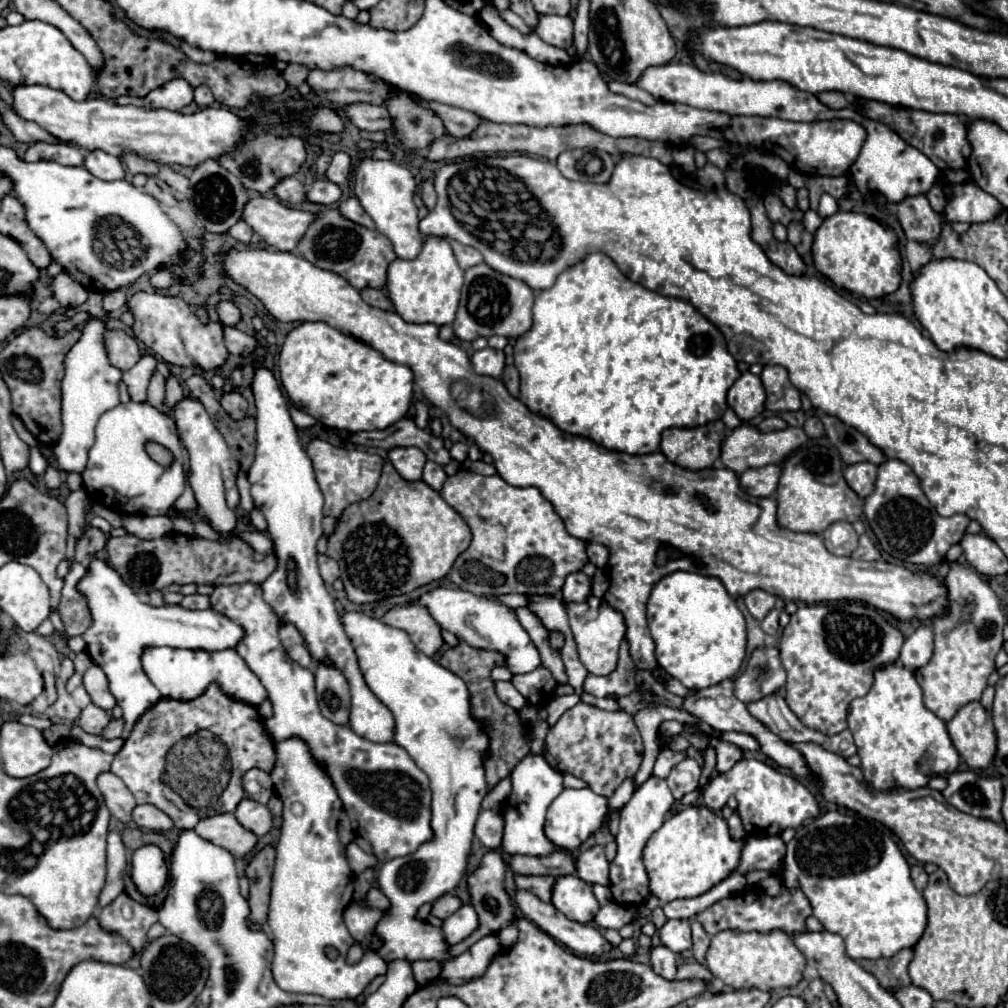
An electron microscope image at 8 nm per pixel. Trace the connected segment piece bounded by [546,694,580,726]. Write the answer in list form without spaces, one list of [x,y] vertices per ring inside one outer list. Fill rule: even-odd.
[[[578,694],[552,698],[552,700],[546,704],[546,710],[548,710],[548,724],[554,726],[556,720],[562,716],[562,712],[566,712],[566,710],[572,708],[572,706],[576,706],[578,702],[580,702],[580,696],[578,696]]]

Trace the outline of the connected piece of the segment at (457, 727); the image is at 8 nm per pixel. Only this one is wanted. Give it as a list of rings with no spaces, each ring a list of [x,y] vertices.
[[[344,612],[342,614],[342,624],[346,630],[346,636],[350,638],[360,670],[366,678],[366,684],[370,690],[382,700],[394,714],[396,728],[394,728],[394,738],[396,744],[402,746],[414,762],[430,776],[430,786],[432,786],[432,830],[434,830],[434,840],[422,844],[414,854],[402,856],[388,860],[380,866],[378,870],[378,886],[390,900],[390,908],[384,910],[384,922],[376,926],[376,934],[384,938],[384,946],[376,950],[380,958],[386,962],[392,960],[438,960],[446,968],[446,980],[452,984],[464,984],[470,982],[478,976],[484,974],[488,968],[490,960],[500,952],[500,940],[498,936],[490,934],[486,938],[480,938],[476,944],[472,944],[464,954],[458,958],[448,956],[448,942],[444,940],[444,934],[440,928],[434,928],[432,924],[418,920],[418,908],[426,902],[438,900],[442,894],[450,892],[456,888],[458,880],[462,878],[462,872],[468,864],[468,854],[472,850],[472,840],[474,840],[474,822],[480,814],[480,804],[482,798],[488,794],[488,784],[486,784],[486,774],[484,774],[484,754],[488,754],[488,734],[484,734],[484,726],[472,718],[472,702],[468,698],[468,688],[466,682],[452,674],[448,668],[440,666],[436,660],[426,656],[424,652],[416,650],[412,646],[412,640],[408,634],[400,628],[392,628],[384,624],[382,620],[376,620],[372,616],[366,616],[362,612]]]

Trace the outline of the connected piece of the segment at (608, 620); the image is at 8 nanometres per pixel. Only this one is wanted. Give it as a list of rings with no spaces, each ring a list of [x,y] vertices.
[[[556,594],[556,596],[566,606],[570,628],[574,632],[574,640],[576,640],[576,646],[578,646],[580,662],[586,666],[586,670],[590,674],[608,676],[618,664],[618,648],[620,648],[620,642],[622,642],[622,638],[626,634],[622,614],[616,612],[614,608],[610,608],[604,602],[604,598],[588,596],[584,602],[564,602],[564,598],[560,594]]]

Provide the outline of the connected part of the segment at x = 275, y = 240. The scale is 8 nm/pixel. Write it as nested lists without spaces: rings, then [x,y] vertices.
[[[252,196],[242,216],[250,228],[276,250],[292,252],[298,240],[304,238],[304,230],[316,220],[316,214],[288,208],[274,198]]]

